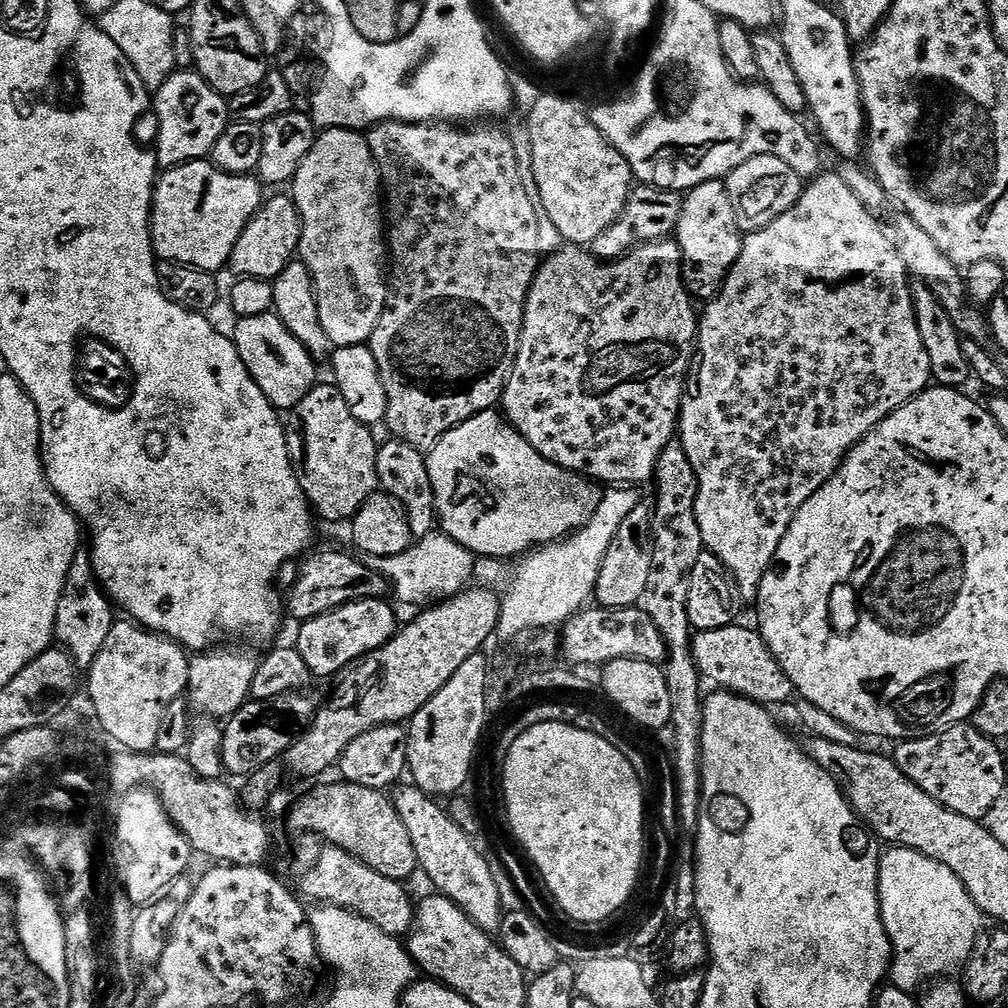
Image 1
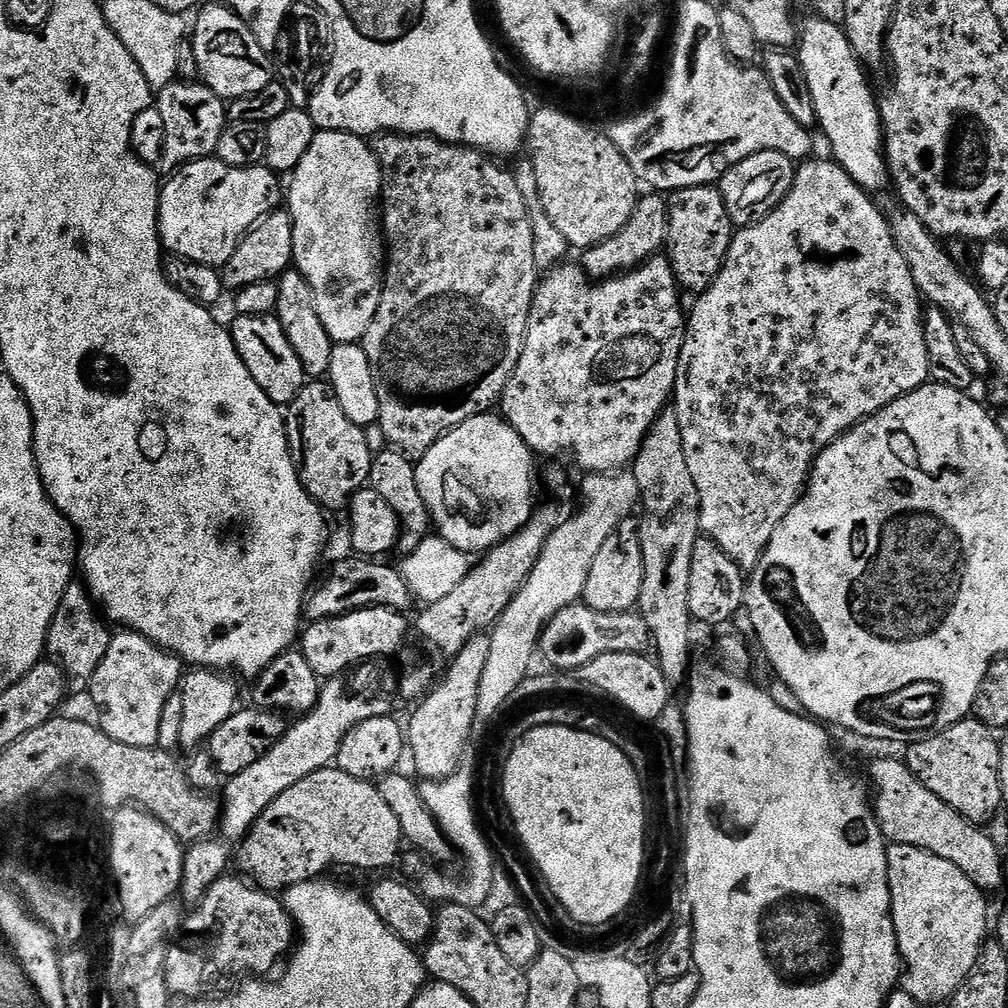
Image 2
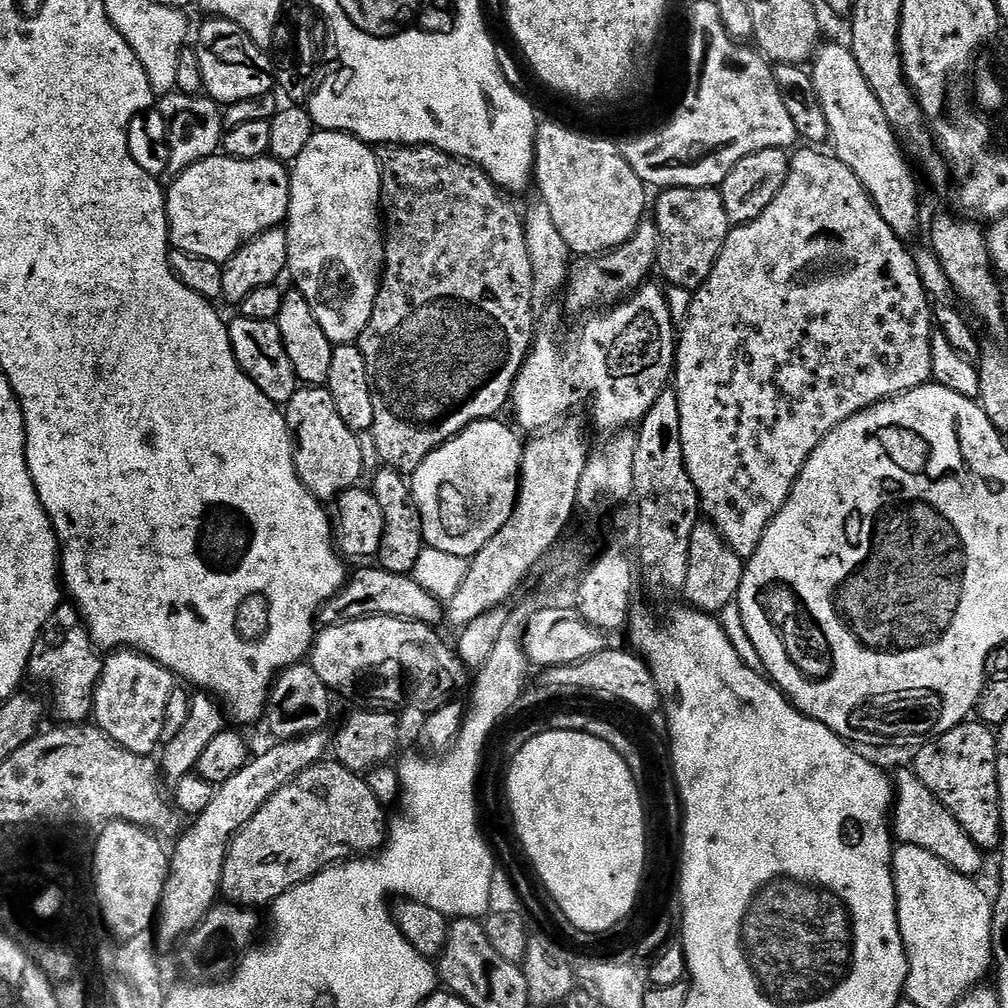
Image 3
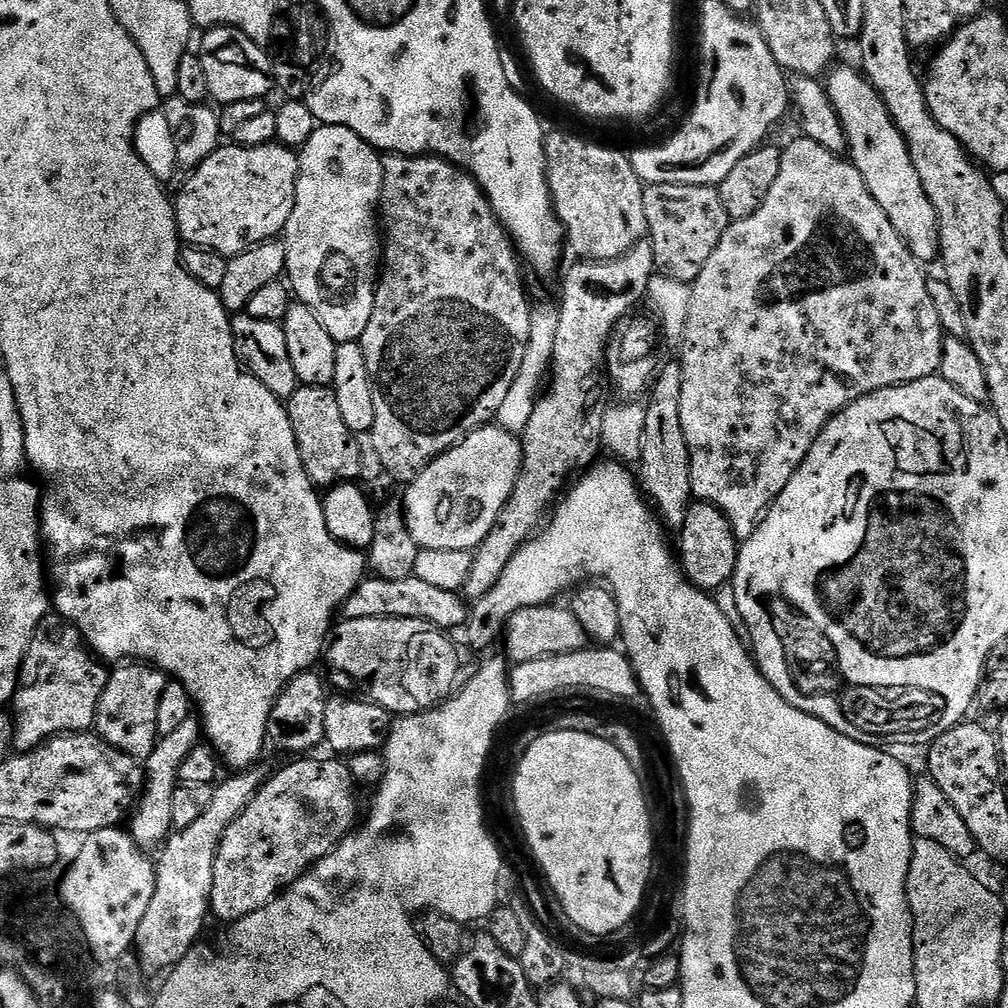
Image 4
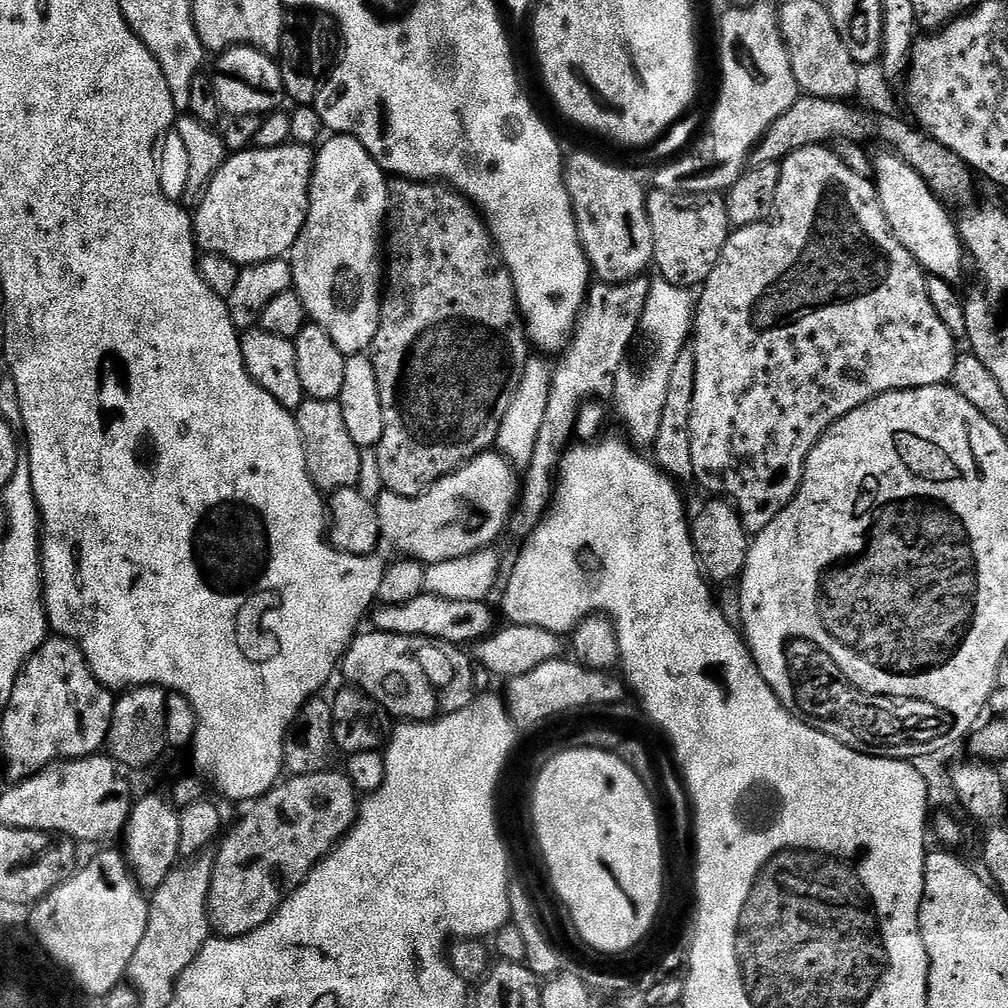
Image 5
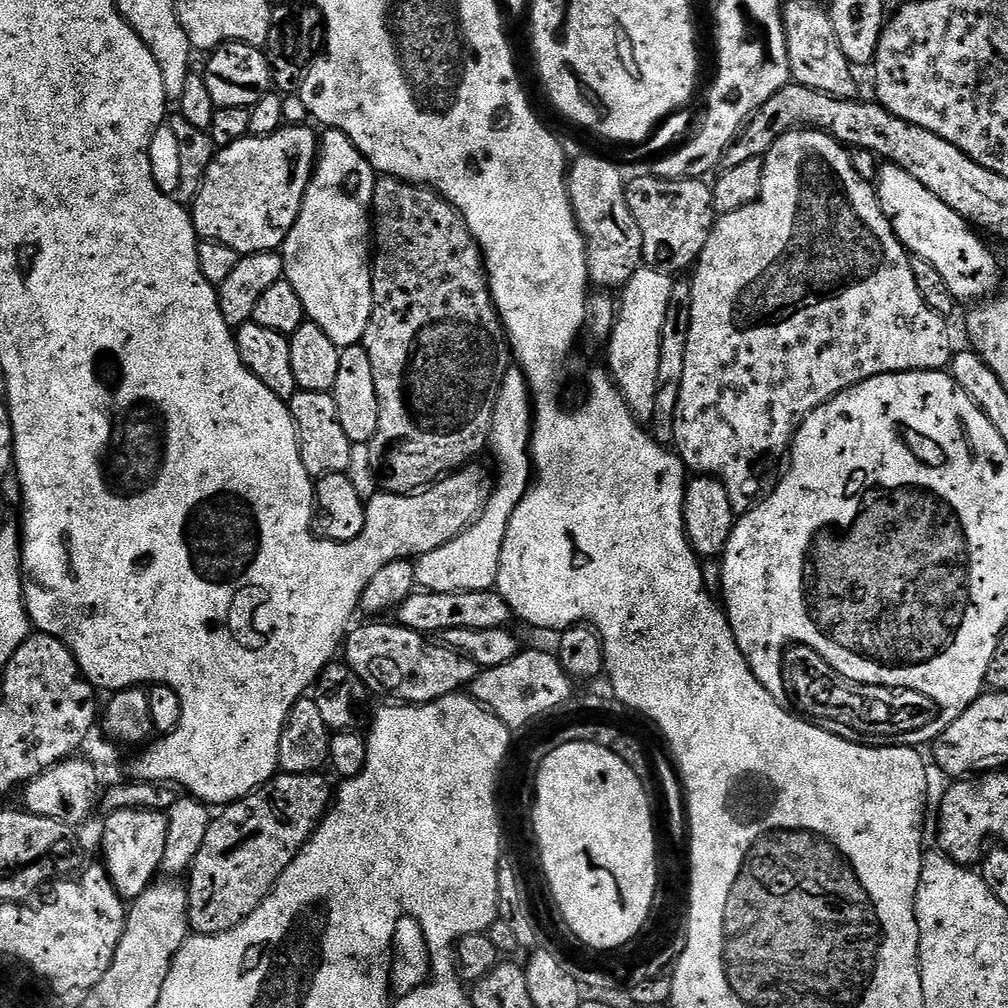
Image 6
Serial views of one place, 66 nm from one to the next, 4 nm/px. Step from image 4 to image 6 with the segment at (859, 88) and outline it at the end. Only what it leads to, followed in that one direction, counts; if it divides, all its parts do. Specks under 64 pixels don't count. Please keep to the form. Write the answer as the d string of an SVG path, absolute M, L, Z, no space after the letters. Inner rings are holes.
M885 163L878 177L878 195L894 234L912 256L921 256L946 278L946 286L957 301L980 302L991 297L1001 287L1000 264L984 245L979 231L964 220L942 198L934 198L918 178L896 164ZM980 235L980 236L979 236ZM997 287L997 288L996 288ZM996 288L996 289L995 289Z

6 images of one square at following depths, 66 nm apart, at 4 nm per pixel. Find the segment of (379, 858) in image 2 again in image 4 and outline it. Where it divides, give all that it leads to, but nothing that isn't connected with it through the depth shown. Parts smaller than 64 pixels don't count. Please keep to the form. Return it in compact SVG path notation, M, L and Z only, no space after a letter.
M300 758L297 764L288 764L281 772L276 772L265 779L260 791L257 792L255 798L250 802L250 806L246 806L246 810L240 815L239 823L256 824L256 853L253 854L246 845L228 844L229 842L221 843L219 850L216 851L216 861L214 862L214 886L212 887L212 902L210 912L213 917L217 916L220 920L229 920L235 922L237 920L245 920L250 914L254 914L258 910L267 908L285 888L289 888L293 882L300 876L303 876L312 865L317 864L324 856L329 856L334 849L342 843L345 836L349 835L357 827L358 819L356 820L356 811L359 810L360 804L356 801L356 791L358 785L352 778L352 772L348 768L347 763L336 760L312 760L316 758Z

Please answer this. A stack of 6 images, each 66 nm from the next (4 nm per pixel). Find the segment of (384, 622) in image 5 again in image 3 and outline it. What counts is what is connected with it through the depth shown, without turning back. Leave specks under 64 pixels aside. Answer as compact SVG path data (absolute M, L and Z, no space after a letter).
M373 566L373 568L360 568L357 572L353 571L338 590L338 594L334 594L334 598L330 598L321 606L318 620L321 625L327 626L354 622L367 616L397 616L403 620L417 620L423 624L436 626L439 625L439 620L445 619L446 612L441 601L435 600L430 593L422 590L422 586L418 586L418 582L411 575L394 574L385 568Z

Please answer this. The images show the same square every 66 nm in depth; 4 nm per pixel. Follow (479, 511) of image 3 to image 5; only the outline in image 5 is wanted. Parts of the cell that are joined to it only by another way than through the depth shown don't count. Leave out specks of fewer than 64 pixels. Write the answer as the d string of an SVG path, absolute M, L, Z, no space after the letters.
M499 451L480 452L476 457L465 459L459 466L447 471L439 480L432 481L427 488L423 489L415 496L399 496L396 492L384 490L379 495L379 499L375 501L376 517L379 520L379 543L385 544L388 548L397 548L400 554L407 554L412 558L419 558L425 565L437 564L440 560L448 560L453 556L463 555L466 551L475 551L481 544L480 542L488 542L495 538L504 528L504 523L508 520L508 515L512 512L512 503L518 500L518 472L508 463L508 457L500 455Z

